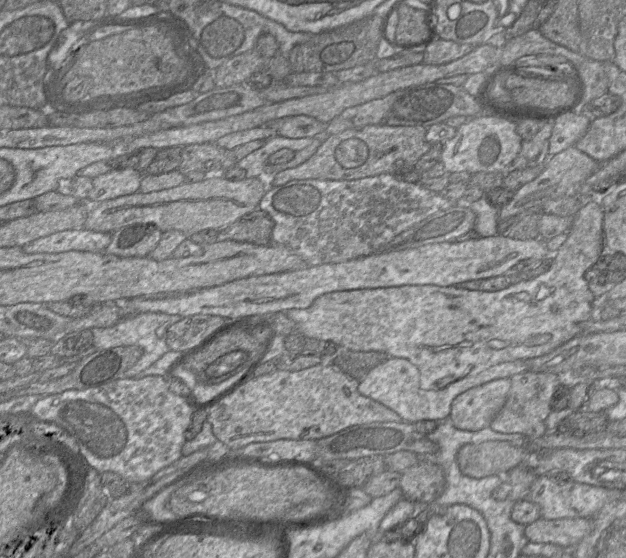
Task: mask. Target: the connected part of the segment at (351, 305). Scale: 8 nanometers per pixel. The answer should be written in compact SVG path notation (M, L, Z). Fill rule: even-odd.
M587 199L579 212L573 217L569 235L561 247L551 255L551 266L547 272L533 279L512 284L509 287L494 291L479 291L463 289L456 286L442 287L437 285L404 285L399 287L358 289L348 291L337 291L324 294L318 297L307 309L290 309L286 315L297 325L297 331L308 338L315 338L330 341L336 344L339 349L353 351L377 351L386 354L388 357L404 358L421 374L421 383L424 389L438 390L449 384L463 379L469 375L479 373L491 366L502 362L514 360L528 360L545 355L560 345L566 343L575 336L583 333L583 323L595 316L596 297L589 289L589 283L584 274L593 268L603 253L603 220L604 211L598 199Z

